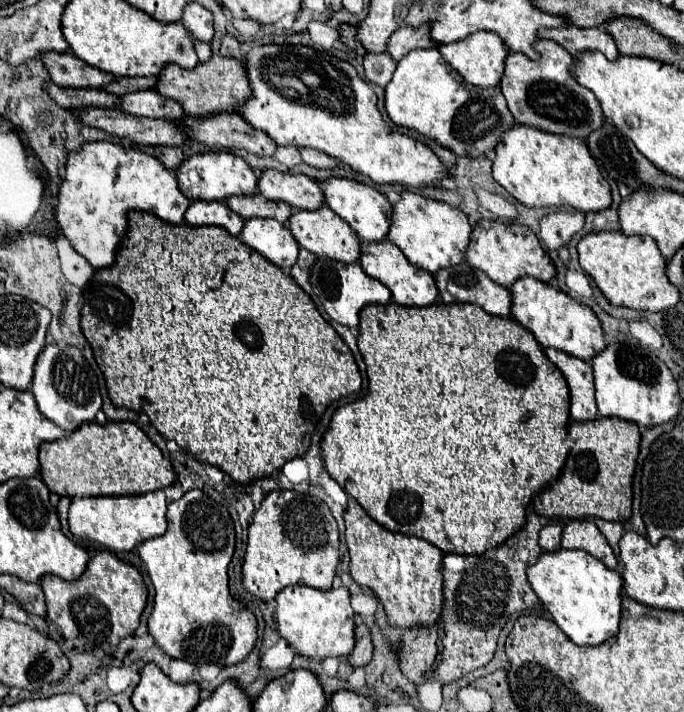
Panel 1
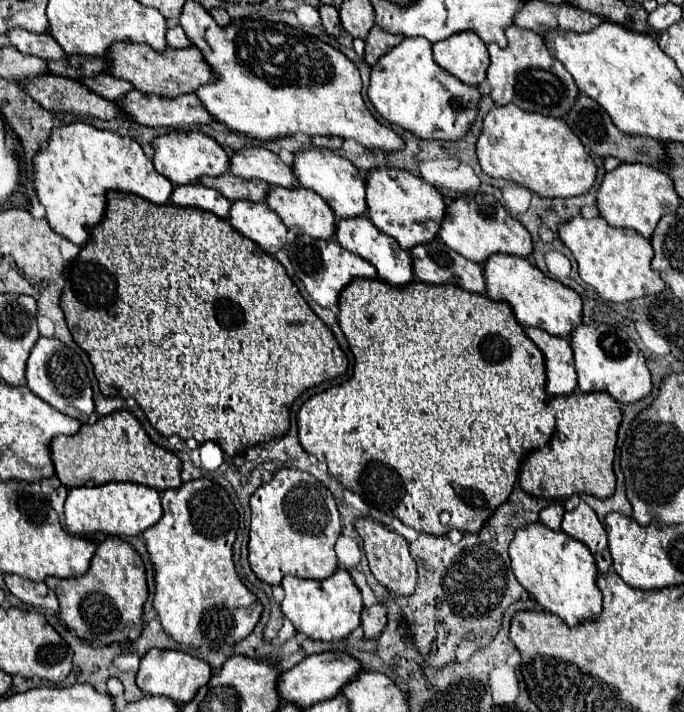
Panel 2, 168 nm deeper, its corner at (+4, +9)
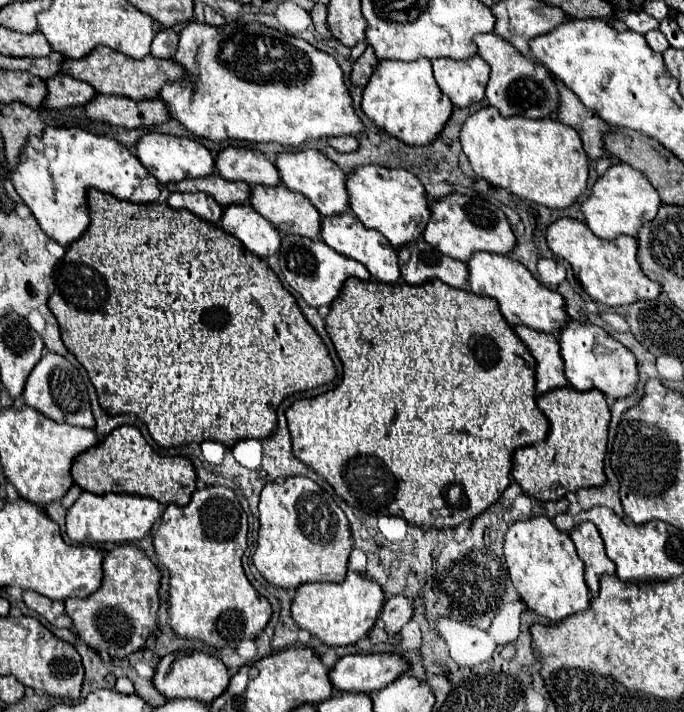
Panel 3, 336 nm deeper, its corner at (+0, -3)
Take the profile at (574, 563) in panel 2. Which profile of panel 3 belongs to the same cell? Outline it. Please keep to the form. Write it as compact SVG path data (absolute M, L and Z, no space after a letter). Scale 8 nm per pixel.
M541 516L541 518L535 518L535 520L525 520L525 522L511 524L511 528L505 536L505 560L507 560L507 570L509 570L513 586L521 594L521 600L527 604L527 608L533 610L535 614L545 616L551 622L561 622L567 616L589 610L591 592L589 592L589 588L585 584L585 578L583 578L583 572L585 572L583 562L577 556L569 534L559 532L549 518Z

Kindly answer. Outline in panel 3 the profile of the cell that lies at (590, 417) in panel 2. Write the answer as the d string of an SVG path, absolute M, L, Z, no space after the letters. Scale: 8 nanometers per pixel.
M563 388L549 392L549 396L539 396L537 406L549 420L549 434L543 444L519 448L513 454L511 474L523 492L541 502L551 502L581 488L607 484L605 454L611 412L605 396L599 390L577 392L573 388Z

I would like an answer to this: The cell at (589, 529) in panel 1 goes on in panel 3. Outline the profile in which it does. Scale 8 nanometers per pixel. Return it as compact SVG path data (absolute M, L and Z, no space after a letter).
M581 522L571 532L569 538L573 540L579 558L585 564L585 582L595 596L599 592L599 580L603 574L615 574L615 564L605 554L603 538L595 524Z

